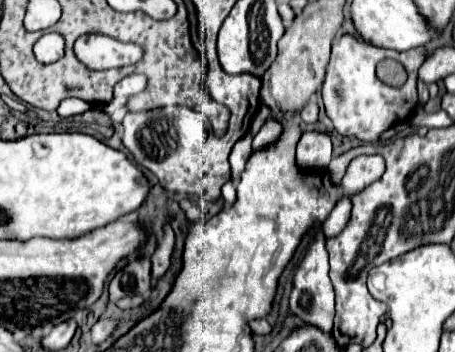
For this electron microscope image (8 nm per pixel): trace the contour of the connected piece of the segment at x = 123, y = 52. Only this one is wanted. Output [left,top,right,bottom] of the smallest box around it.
[74,33,144,69]

